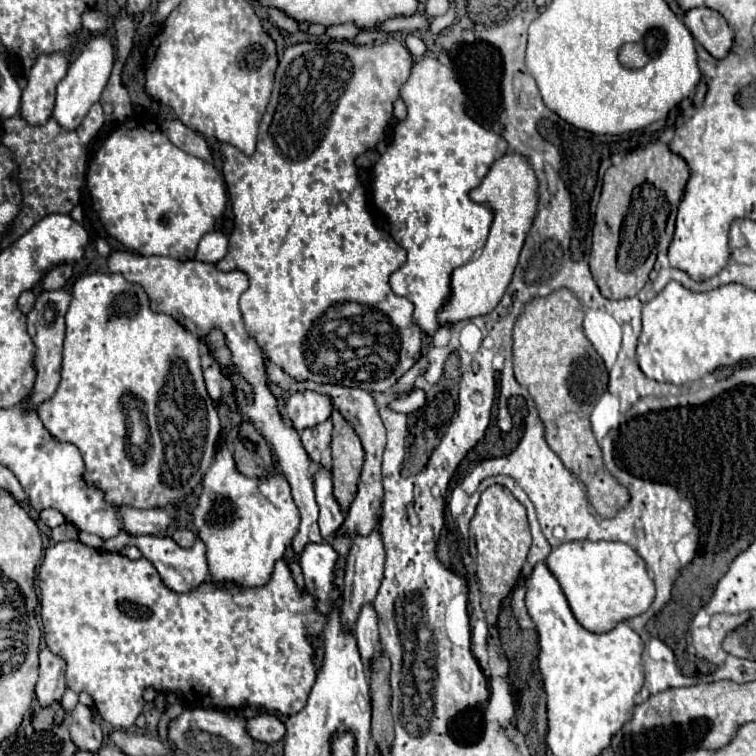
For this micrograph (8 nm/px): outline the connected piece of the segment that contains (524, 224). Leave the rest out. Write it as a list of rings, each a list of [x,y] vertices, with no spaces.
[[[505,153],[501,159],[497,159],[491,165],[483,183],[471,191],[471,199],[475,203],[491,207],[493,223],[489,229],[487,243],[481,249],[481,257],[471,259],[469,263],[457,267],[451,273],[449,299],[437,313],[439,325],[449,329],[459,321],[467,321],[467,319],[491,313],[501,301],[511,281],[513,269],[517,265],[517,257],[537,217],[537,207],[539,207],[539,181],[529,159],[521,153]]]

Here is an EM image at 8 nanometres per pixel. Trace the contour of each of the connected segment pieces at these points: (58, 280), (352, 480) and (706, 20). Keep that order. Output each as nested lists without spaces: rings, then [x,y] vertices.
[[[67,263],[49,269],[47,275],[45,275],[45,279],[43,279],[43,289],[47,289],[47,291],[63,289],[67,285],[67,281],[71,279],[71,273],[73,273],[71,265],[67,265]]]
[[[333,411],[333,495],[341,507],[347,511],[357,495],[357,485],[365,461],[365,451],[353,425],[347,423],[339,411]]]
[[[689,9],[683,17],[693,39],[699,41],[715,59],[723,59],[733,45],[733,31],[721,13],[713,9]]]

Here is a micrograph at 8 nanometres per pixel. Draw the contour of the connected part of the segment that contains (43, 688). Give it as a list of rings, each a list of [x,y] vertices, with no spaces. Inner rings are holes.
[[[44,648],[39,654],[39,679],[35,685],[39,707],[45,709],[51,703],[59,701],[65,689],[65,661]]]

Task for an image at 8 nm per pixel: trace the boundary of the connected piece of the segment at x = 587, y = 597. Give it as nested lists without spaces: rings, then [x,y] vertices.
[[[569,541],[559,547],[555,547],[547,557],[547,567],[559,581],[569,607],[575,615],[575,619],[593,633],[607,633],[617,623],[627,621],[631,617],[637,617],[645,613],[655,597],[655,585],[653,579],[647,573],[645,561],[639,557],[635,549],[631,549],[627,543],[611,543],[611,541]]]

